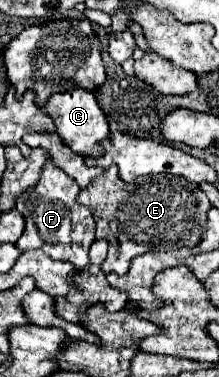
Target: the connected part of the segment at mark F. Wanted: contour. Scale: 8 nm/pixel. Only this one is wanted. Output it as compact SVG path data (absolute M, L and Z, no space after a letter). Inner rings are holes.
M48 161L42 167L40 181L30 193L18 197L16 207L18 211L26 217L26 229L24 235L16 241L18 249L22 251L34 251L42 249L48 253L52 259L68 261L72 263L78 271L88 265L88 249L94 241L94 217L88 207L82 207L76 203L76 197L80 193L78 183L66 175L62 169L58 169L52 161Z

